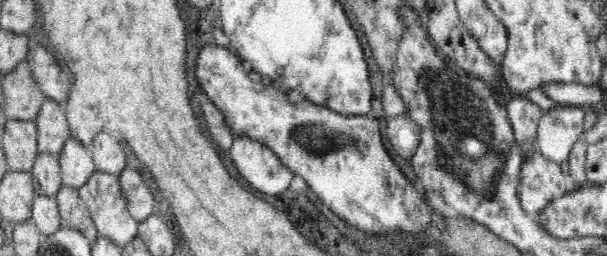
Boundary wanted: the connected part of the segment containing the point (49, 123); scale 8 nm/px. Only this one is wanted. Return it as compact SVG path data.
M46 97L36 119L38 150L59 157L64 142L70 137L70 128L64 105Z

